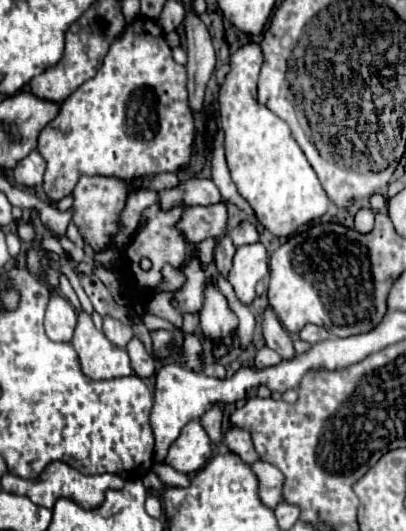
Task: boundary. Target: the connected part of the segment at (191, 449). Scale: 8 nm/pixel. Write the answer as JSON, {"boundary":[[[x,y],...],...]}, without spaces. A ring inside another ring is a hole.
{"boundary":[[[199,421],[187,423],[169,447],[165,463],[179,473],[197,473],[211,457],[211,439]]]}

